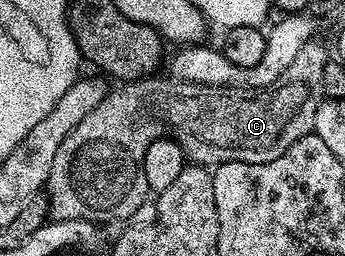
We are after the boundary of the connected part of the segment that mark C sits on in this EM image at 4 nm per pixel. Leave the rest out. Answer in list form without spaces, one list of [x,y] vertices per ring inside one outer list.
[[[311,42],[304,45],[300,50],[300,54],[296,54],[296,58],[292,58],[288,70],[284,70],[284,74],[280,74],[280,78],[276,78],[276,82],[272,82],[263,88],[217,88],[212,84],[188,84],[184,80],[175,80],[173,78],[165,78],[166,80],[143,78],[123,83],[118,86],[115,92],[114,89],[107,91],[106,97],[100,102],[100,106],[96,106],[92,110],[92,114],[88,114],[88,118],[84,118],[80,122],[80,126],[76,126],[76,130],[72,130],[72,134],[68,134],[68,138],[64,138],[60,150],[56,150],[56,158],[52,158],[52,170],[48,174],[44,189],[45,195],[48,197],[49,215],[54,220],[93,220],[95,222],[126,220],[129,216],[132,216],[132,218],[137,217],[140,206],[147,203],[148,200],[148,189],[142,177],[144,150],[148,150],[148,146],[152,142],[163,139],[167,134],[169,139],[174,140],[182,147],[182,152],[185,154],[187,161],[193,162],[198,166],[217,166],[228,162],[259,164],[260,162],[272,162],[272,158],[280,158],[280,154],[284,154],[284,150],[288,150],[288,146],[292,146],[292,142],[300,142],[300,138],[311,135],[314,130],[316,110],[324,98],[324,70],[328,61],[325,46],[318,43]]]

